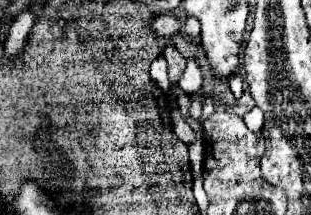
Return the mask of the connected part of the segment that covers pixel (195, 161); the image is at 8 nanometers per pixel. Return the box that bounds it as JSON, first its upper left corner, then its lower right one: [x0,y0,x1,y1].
[189,135,205,177]

